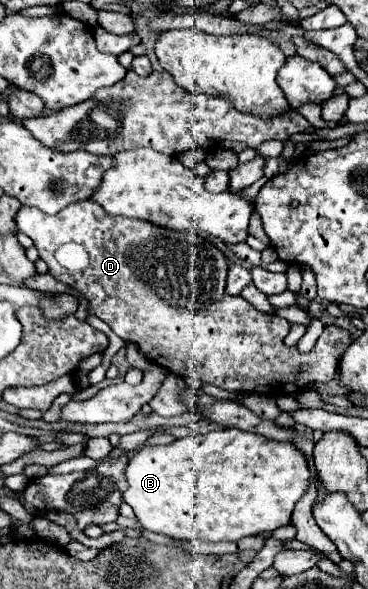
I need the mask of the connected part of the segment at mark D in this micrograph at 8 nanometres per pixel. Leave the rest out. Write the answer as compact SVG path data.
M92 200L68 204L56 216L48 216L38 208L22 206L16 214L18 232L30 236L48 264L48 272L82 292L90 302L90 312L104 320L114 334L124 342L134 342L146 356L174 372L176 376L194 376L228 392L248 392L262 396L286 396L308 388L310 384L326 384L336 378L338 362L344 350L352 344L352 334L340 326L326 326L312 352L304 354L296 346L286 346L284 336L290 322L258 314L242 296L234 298L224 292L222 266L228 266L226 256L210 242L196 234L158 228L150 222L134 218L110 218L102 206Z

